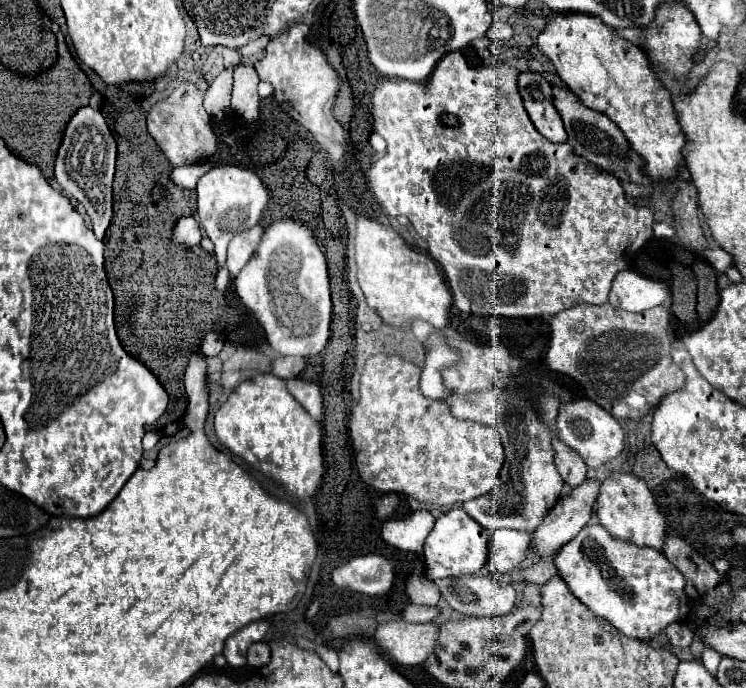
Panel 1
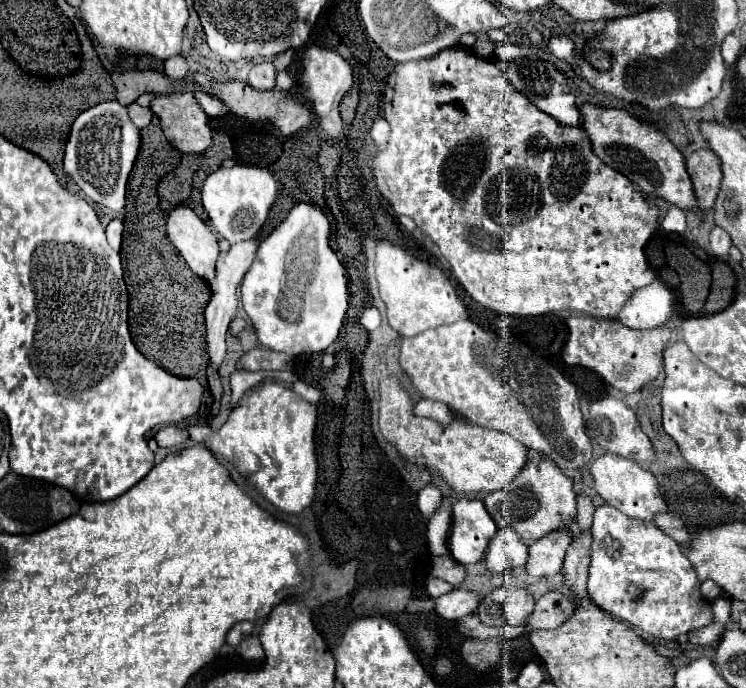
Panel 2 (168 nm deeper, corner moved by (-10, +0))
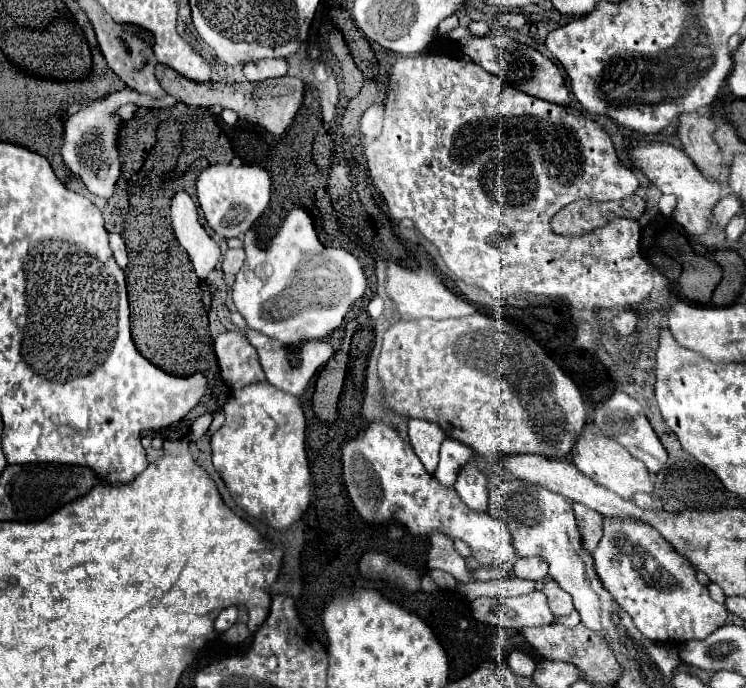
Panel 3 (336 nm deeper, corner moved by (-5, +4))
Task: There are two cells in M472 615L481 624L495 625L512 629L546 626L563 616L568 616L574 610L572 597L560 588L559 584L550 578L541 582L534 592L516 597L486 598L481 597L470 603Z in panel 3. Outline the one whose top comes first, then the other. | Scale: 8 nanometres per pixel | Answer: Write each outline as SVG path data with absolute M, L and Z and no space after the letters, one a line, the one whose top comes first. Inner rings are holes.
M547 578L546 581L541 582L540 588L547 597L549 608L556 619L568 616L568 614L573 612L572 597L568 592L560 588L555 580Z
M541 588L516 597L481 597L470 603L472 615L481 624L512 629L546 626L556 621Z

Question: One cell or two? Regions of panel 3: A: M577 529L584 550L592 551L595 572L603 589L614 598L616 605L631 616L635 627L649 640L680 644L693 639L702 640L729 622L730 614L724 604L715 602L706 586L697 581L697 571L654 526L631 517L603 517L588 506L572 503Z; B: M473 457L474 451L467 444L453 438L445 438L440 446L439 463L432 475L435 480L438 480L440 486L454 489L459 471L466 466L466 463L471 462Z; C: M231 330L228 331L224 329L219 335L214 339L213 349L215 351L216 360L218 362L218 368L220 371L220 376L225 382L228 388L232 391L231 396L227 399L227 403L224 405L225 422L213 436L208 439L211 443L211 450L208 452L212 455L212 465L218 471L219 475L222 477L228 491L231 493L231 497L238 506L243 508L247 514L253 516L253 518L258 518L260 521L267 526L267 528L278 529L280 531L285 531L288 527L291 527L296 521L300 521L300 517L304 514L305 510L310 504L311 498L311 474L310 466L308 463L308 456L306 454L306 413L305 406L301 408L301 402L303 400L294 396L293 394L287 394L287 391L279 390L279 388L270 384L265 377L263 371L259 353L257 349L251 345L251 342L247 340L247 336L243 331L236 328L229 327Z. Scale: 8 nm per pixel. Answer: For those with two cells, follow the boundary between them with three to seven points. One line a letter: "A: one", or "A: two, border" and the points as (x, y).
A: two, border (604, 517), (602, 519), (601, 537), (593, 551)
B: one
C: two, border (265, 379), (248, 383), (232, 391)

